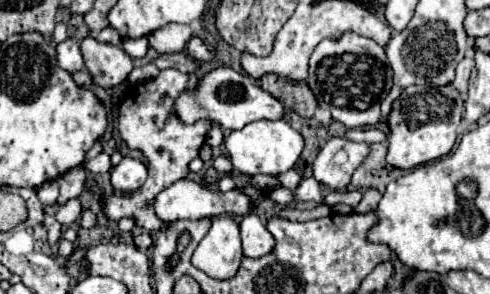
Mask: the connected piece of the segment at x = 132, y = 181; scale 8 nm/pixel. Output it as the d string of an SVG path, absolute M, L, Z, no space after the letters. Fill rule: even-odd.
M123 158L111 170L111 184L121 192L133 192L145 182L145 176L147 176L147 168L141 160Z

